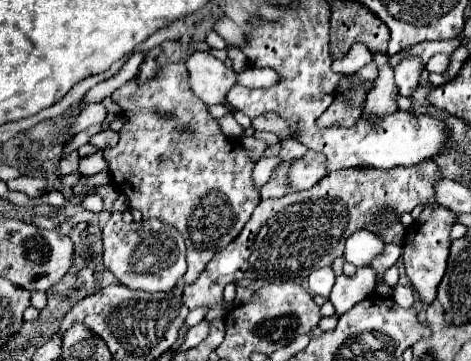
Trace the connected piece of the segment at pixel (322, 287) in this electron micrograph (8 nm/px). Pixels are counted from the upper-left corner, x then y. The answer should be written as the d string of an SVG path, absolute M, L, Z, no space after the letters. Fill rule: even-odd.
M322 267L322 269L316 269L310 273L310 291L314 295L322 295L322 297L328 297L330 291L332 291L332 285L334 285L334 271L332 267Z

